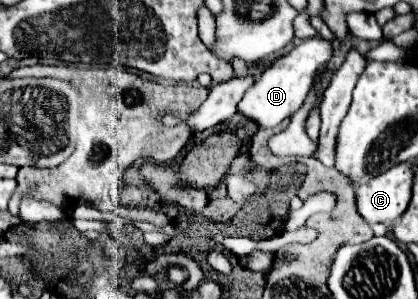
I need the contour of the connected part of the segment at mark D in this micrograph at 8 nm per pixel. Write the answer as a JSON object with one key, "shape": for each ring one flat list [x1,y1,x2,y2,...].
{"shape":[[321,36,303,40,291,52,287,52,271,62,271,66,261,74,261,78,253,84,253,88,249,88,245,92,237,110,243,116,255,120,263,128,275,128,281,120,293,116,301,108,305,96,309,94,309,90,315,84,315,76,329,64,331,56,333,56,331,40,321,38]]}

